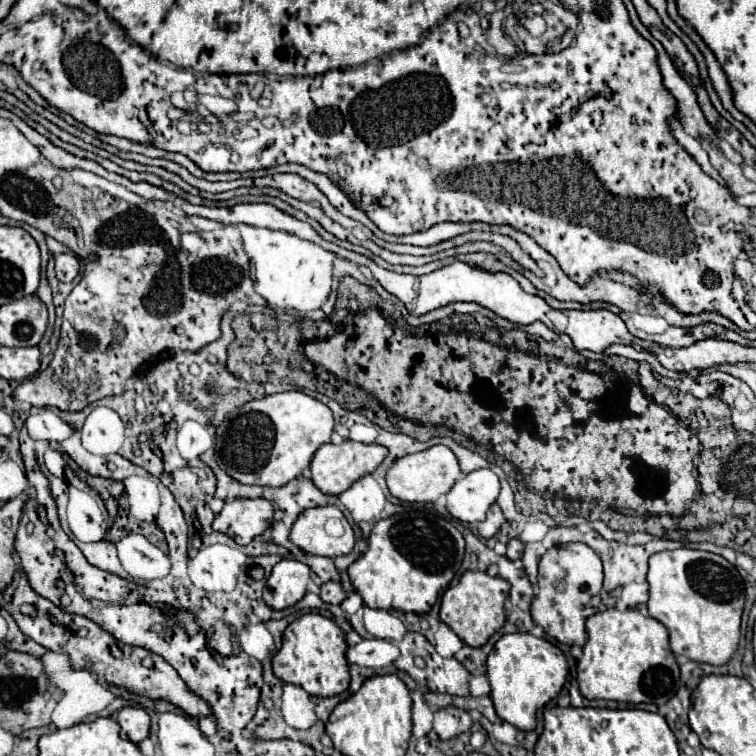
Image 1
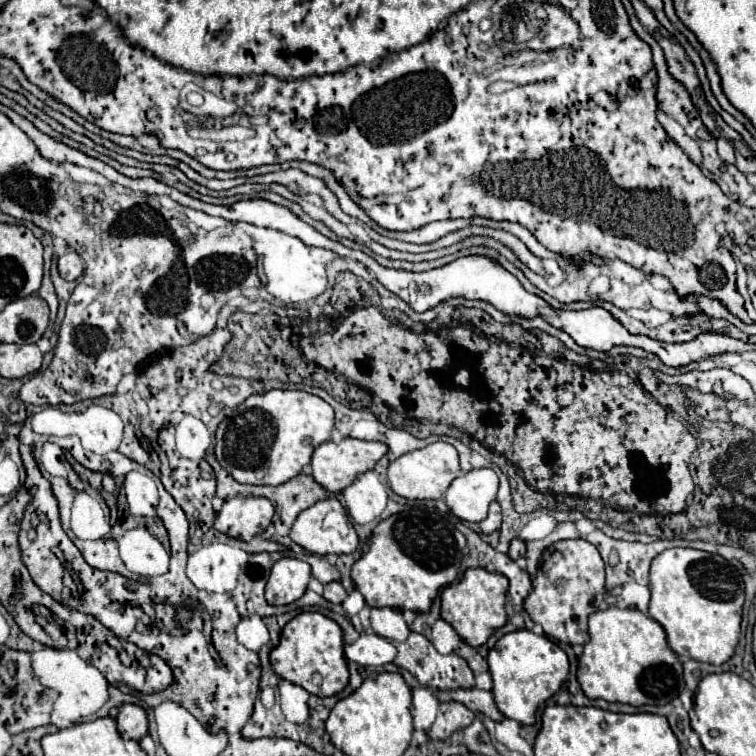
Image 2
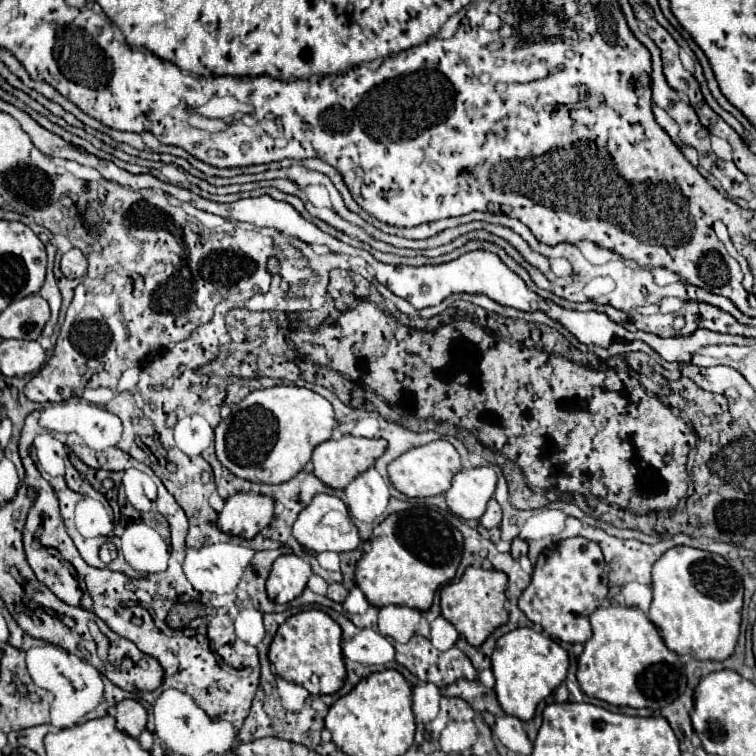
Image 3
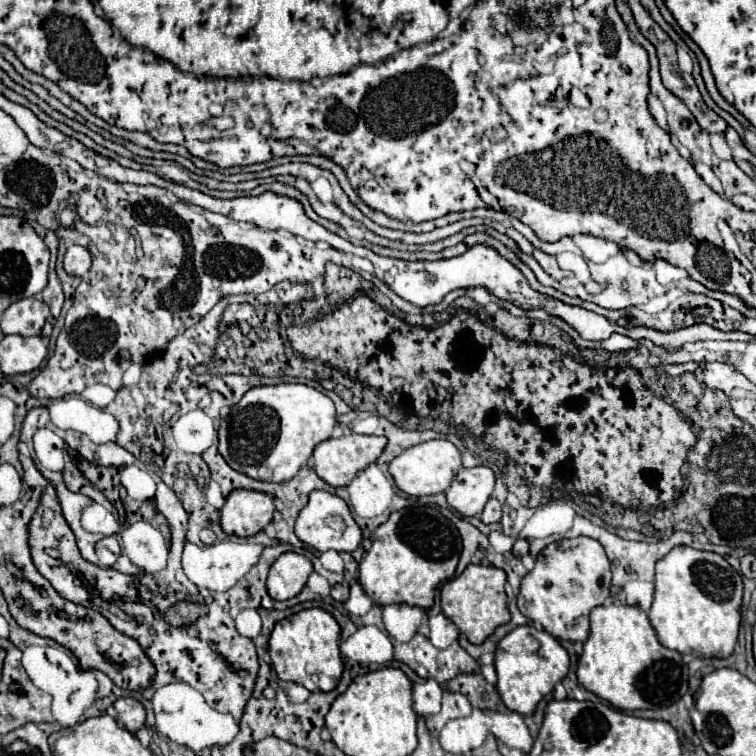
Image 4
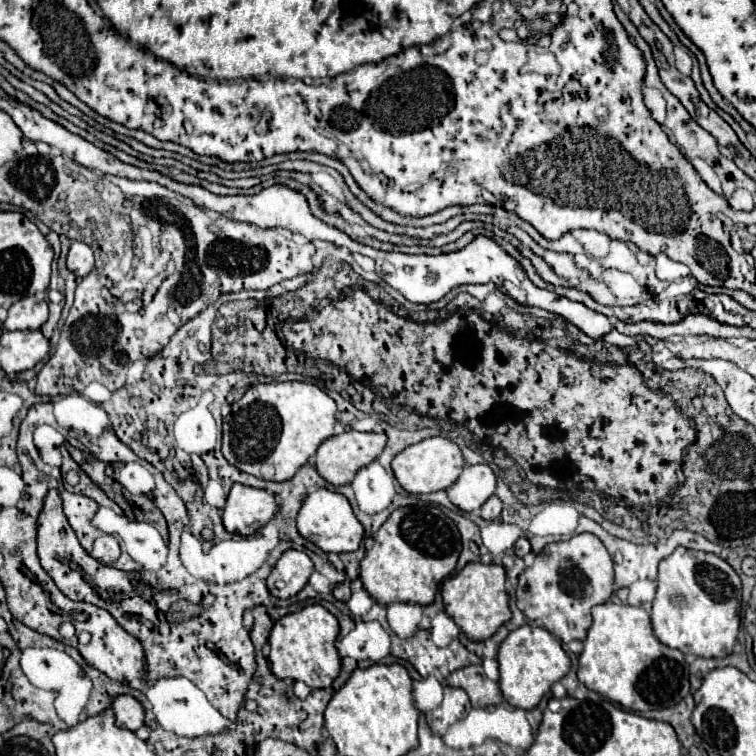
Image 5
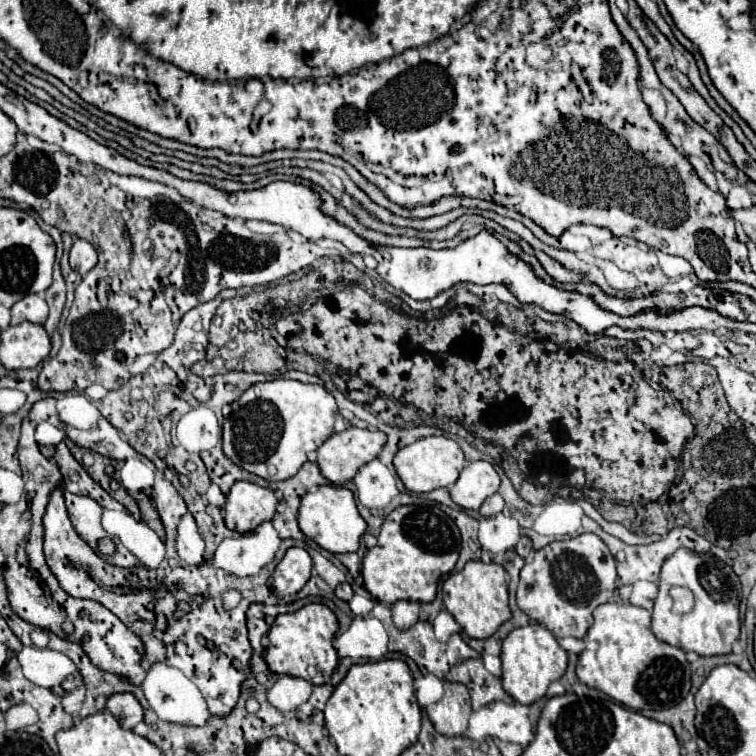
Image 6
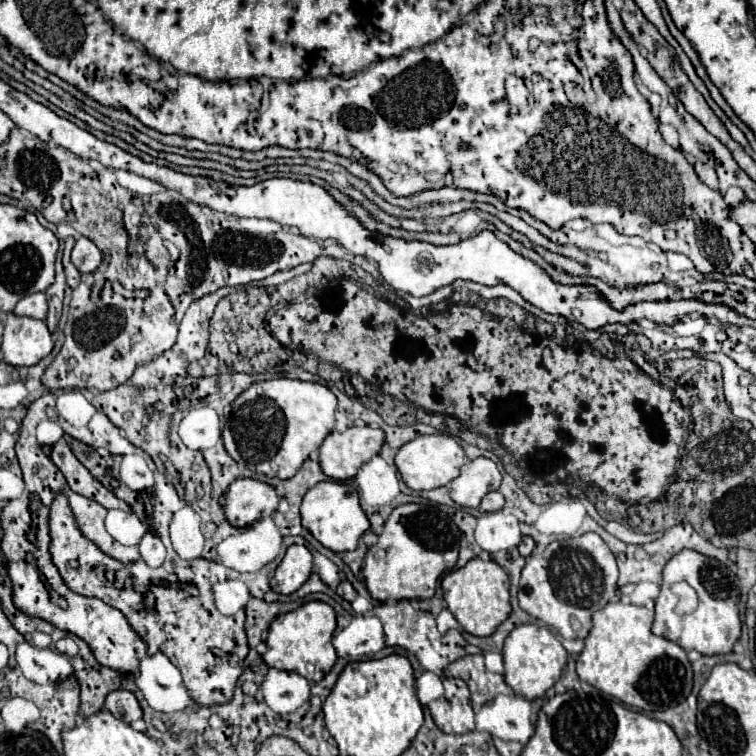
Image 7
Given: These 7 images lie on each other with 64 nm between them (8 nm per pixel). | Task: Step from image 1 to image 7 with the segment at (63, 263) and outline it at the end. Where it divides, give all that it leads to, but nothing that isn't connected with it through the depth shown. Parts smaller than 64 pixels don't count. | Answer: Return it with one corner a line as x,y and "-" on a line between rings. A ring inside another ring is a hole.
78,236
74,250
72,250
72,262
82,274
90,274
100,266
102,252
98,250
98,246
90,238

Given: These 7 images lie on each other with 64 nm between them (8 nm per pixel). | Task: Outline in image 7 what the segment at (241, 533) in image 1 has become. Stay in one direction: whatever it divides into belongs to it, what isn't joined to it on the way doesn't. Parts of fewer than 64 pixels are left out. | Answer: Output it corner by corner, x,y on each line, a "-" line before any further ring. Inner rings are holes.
238,478
230,484
226,492
224,512
232,526
250,526
252,522
272,516
278,508
276,490
254,478

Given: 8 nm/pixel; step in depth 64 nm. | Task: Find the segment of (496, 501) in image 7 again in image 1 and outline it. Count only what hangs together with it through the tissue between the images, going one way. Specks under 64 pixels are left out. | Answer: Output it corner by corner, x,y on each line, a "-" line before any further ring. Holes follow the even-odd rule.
492,504
492,506
490,506
490,510
488,510
486,520
478,524
478,532
480,532
480,536
484,536
484,538
496,536
496,534
498,534
498,530
500,530
500,526
502,526
502,522
504,522
502,510
498,508
498,504

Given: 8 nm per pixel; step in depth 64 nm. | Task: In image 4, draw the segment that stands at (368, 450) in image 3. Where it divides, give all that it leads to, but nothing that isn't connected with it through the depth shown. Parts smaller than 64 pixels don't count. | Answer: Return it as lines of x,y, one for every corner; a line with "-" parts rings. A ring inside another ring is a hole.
354,432
344,434
340,438
324,440
314,448
314,456
312,456
314,470
322,480
326,480
334,488
348,486
358,470
364,470
368,464
376,462
376,458
382,454
384,446
386,446
384,436
364,436
364,434
354,434

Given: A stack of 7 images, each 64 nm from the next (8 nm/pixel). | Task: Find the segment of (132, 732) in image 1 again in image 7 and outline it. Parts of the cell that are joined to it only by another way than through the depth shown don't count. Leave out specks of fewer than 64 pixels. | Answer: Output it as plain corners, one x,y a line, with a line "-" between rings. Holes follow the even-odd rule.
120,688
118,692
110,692
110,696
106,696
106,704
104,704
116,718
124,720
124,722
134,722
138,718
142,718
142,708
134,696
134,692

